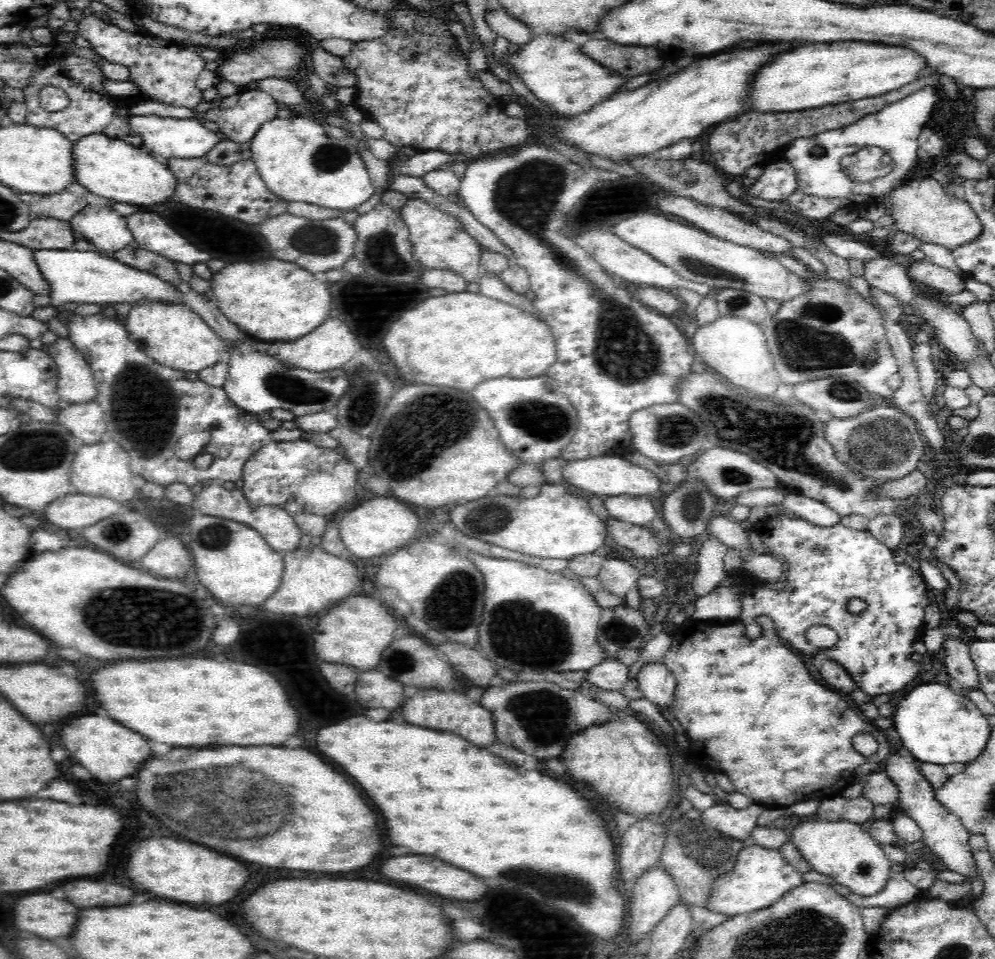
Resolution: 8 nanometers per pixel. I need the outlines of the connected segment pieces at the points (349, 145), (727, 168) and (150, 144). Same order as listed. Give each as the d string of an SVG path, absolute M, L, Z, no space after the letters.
M298 113L288 119L279 117L263 123L257 134L250 141L249 151L256 165L258 174L262 177L270 192L286 202L306 202L315 206L322 206L328 210L356 211L374 194L374 186L368 176L364 161L358 153L355 140L337 139L329 137L323 127L323 122L311 118L305 113Z
M938 74L920 76L902 86L894 89L884 96L876 96L872 100L854 100L846 104L836 104L836 106L826 106L818 108L814 112L778 112L777 114L762 115L755 112L744 113L732 121L726 121L717 125L709 137L709 147L712 158L723 172L744 176L748 168L754 164L762 167L769 167L770 164L786 159L785 153L794 140L811 137L821 132L849 127L850 124L857 123L860 118L880 112L886 104L892 104L894 100L900 100L902 96L908 96L911 92L921 89L925 85L939 84Z
M130 115L129 124L142 137L141 148L147 153L160 155L164 160L174 157L182 157L182 159L205 157L206 152L222 140L219 132L209 130L202 122L193 118L176 119L157 115Z

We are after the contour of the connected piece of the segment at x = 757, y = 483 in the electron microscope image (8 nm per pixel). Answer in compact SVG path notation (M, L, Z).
M714 446L703 447L700 456L686 466L686 474L688 477L699 477L705 481L705 486L717 500L720 500L721 505L746 492L762 488L777 488L780 485L778 477L753 457L743 452L736 452L734 449Z

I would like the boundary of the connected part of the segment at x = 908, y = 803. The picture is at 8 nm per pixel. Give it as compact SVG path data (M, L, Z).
M903 751L892 753L884 770L898 787L898 800L904 809L904 814L913 818L917 826L923 831L924 844L938 856L938 859L944 863L944 866L948 867L948 870L958 873L959 876L964 876L966 880L974 875L979 875L969 845L969 832L966 831L954 813L948 811L942 806L942 803L936 800L935 790L926 781L926 777L920 773L916 761Z

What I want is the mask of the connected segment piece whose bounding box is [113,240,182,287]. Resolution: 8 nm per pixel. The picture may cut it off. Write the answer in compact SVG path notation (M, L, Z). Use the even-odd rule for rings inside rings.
M134 240L128 243L122 250L115 252L113 257L130 268L141 269L144 272L151 272L154 275L162 276L170 284L173 284L174 287L180 287L182 280L173 267L173 261L155 252L140 248Z

